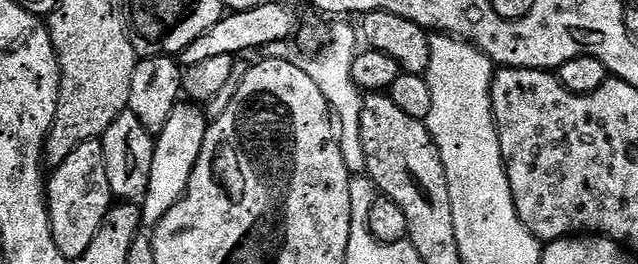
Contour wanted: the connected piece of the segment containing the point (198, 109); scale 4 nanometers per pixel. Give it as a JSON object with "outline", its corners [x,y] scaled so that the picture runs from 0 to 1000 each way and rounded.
{"outline":[[[285,375],[268,420],[268,451],[262,451],[262,481],[245,508],[237,602],[237,678],[230,693],[230,739],[219,765],[223,841],[229,856],[243,860],[274,769],[293,723],[299,648],[306,648],[306,617],[312,602],[312,572],[318,572],[318,527],[324,511],[331,462],[323,443],[323,417],[313,394],[298,390]]]}

